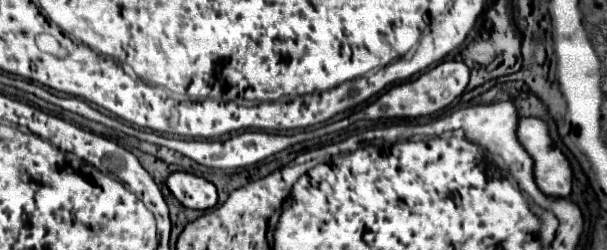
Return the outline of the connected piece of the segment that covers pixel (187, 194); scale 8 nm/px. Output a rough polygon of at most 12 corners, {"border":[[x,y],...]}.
{"border":[[174,172],[168,188],[186,208],[208,210],[218,202],[216,186]]}

